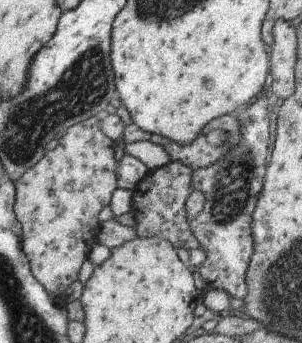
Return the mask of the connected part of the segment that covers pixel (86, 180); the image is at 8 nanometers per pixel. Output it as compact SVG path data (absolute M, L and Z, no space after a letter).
M93 116L85 122L79 122L75 124L65 132L62 137L58 140L57 146L52 151L47 151L45 156L37 162L31 170L25 172L25 174L16 182L17 194L16 194L16 215L18 216L19 222L22 224L22 231L24 234L24 251L32 261L33 274L38 280L45 286L45 288L51 292L51 294L59 299L65 298L64 290L67 290L74 281L79 280L79 274L81 274L81 268L85 264L85 260L89 258L89 252L91 252L91 246L95 246L97 234L99 234L99 214L111 205L113 194L117 190L117 161L115 160L115 144L114 138L110 137L101 124L103 122L102 116Z

